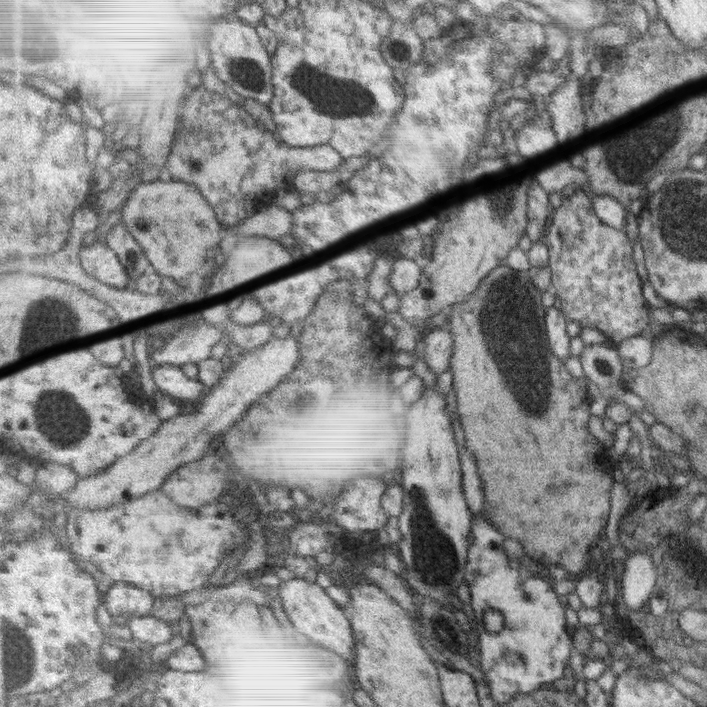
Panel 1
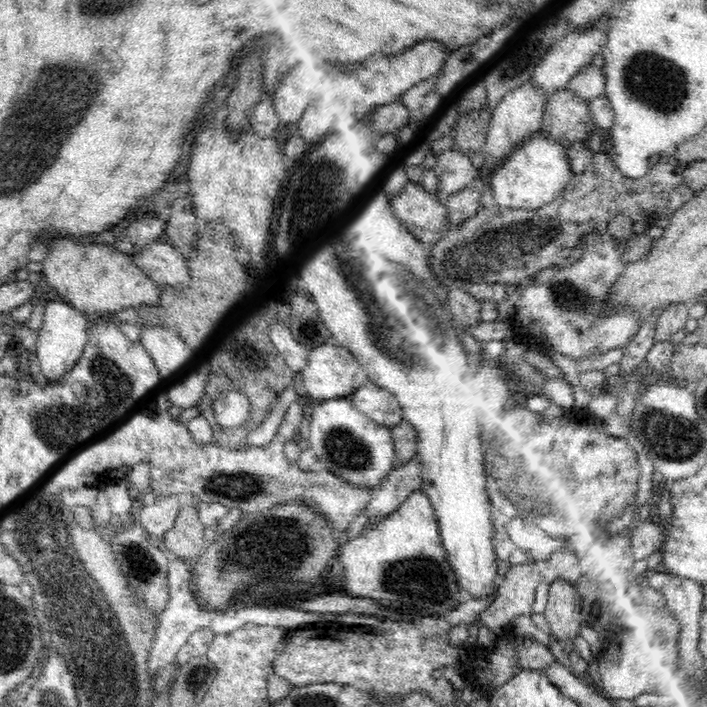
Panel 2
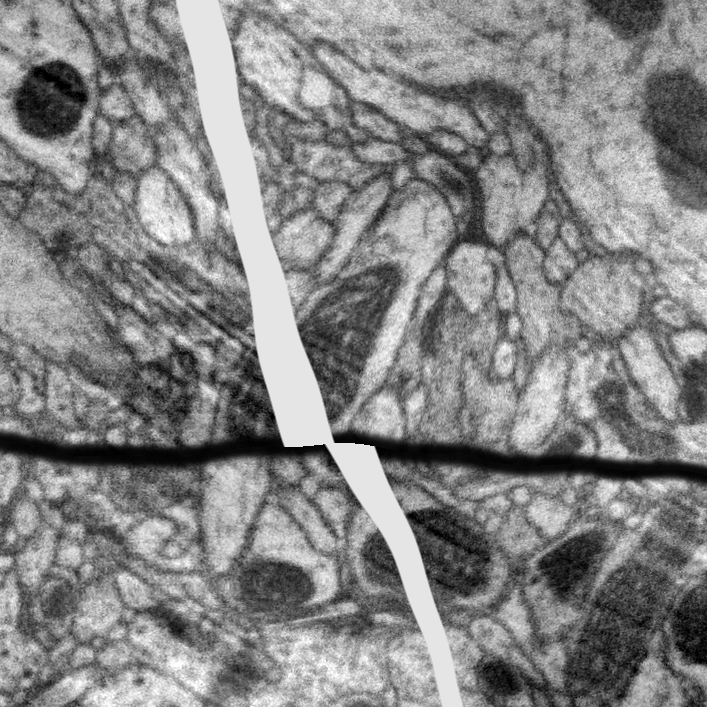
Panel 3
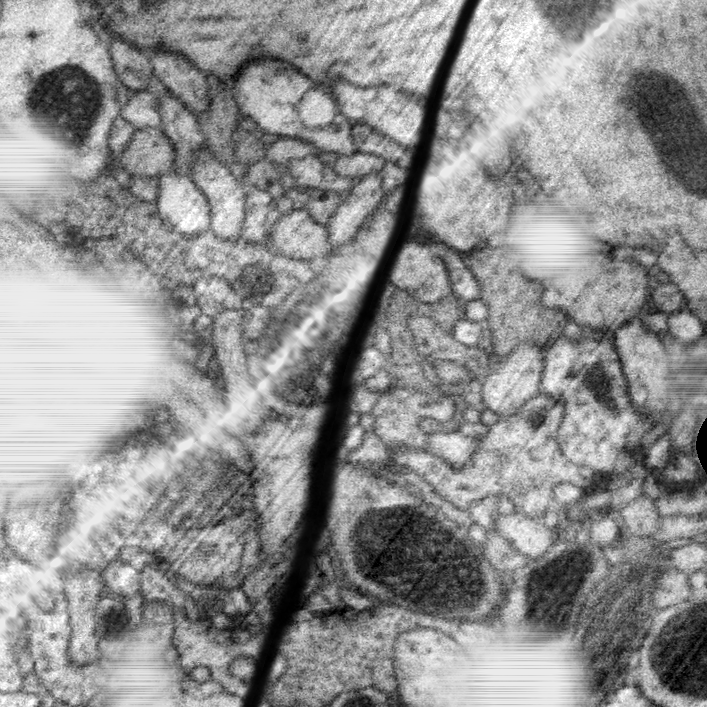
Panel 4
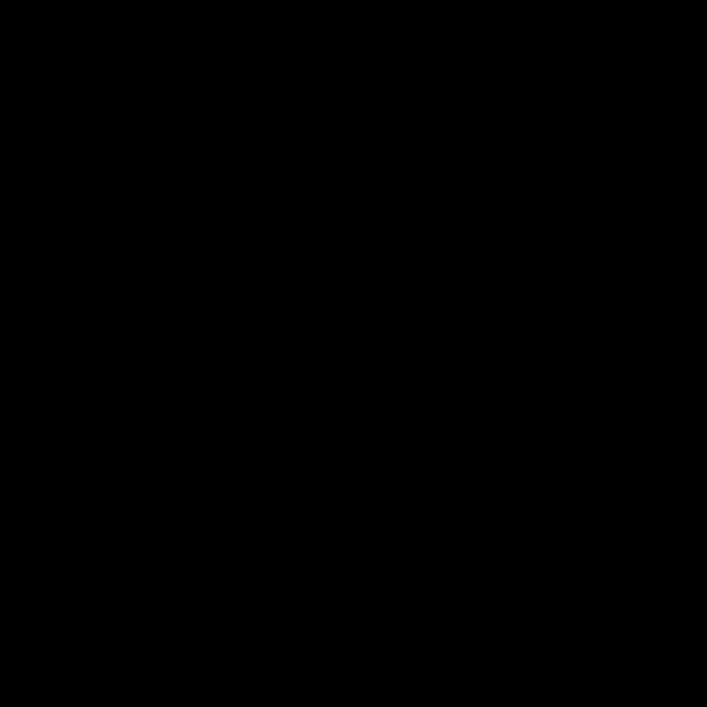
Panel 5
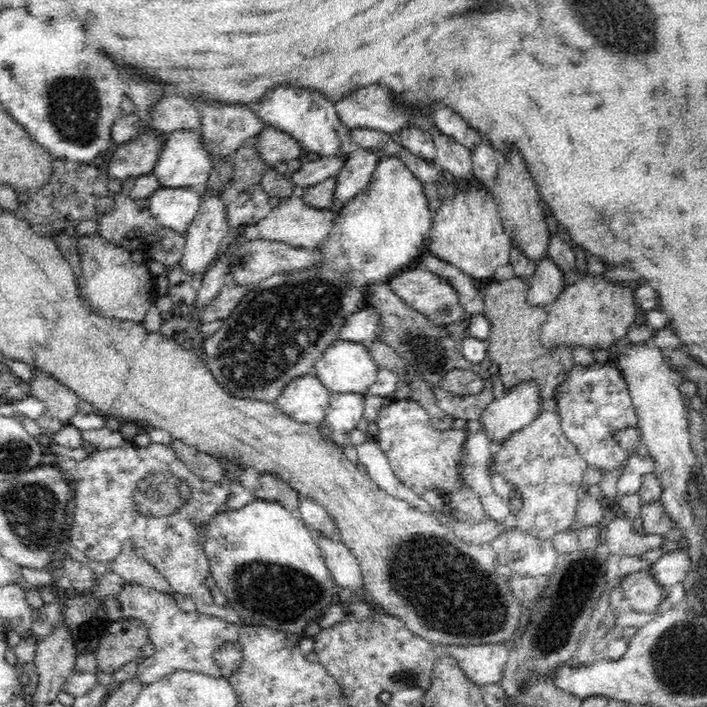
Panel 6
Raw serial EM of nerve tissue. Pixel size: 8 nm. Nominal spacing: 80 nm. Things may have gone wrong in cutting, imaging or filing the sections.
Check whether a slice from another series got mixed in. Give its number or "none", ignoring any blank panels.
1

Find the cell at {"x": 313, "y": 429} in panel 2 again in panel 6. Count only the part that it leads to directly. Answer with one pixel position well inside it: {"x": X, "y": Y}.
{"x": 345, "y": 410}

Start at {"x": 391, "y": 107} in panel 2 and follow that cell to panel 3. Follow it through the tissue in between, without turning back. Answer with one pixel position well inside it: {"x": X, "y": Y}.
{"x": 369, "y": 119}

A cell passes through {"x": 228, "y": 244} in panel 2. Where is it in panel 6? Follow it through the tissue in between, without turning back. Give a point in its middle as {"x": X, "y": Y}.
{"x": 515, "y": 341}

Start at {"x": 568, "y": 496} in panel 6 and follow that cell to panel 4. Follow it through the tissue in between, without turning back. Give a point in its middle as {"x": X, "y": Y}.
{"x": 521, "y": 460}

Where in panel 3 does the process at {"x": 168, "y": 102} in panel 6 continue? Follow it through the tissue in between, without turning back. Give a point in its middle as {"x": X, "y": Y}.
{"x": 115, "y": 103}

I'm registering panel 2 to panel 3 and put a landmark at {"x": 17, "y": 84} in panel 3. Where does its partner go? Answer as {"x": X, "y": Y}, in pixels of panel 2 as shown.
{"x": 686, "y": 74}

